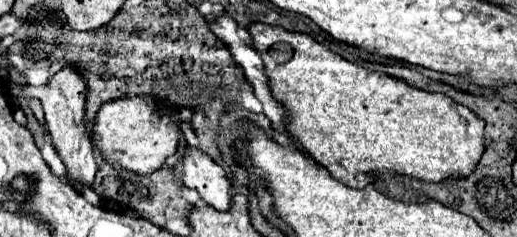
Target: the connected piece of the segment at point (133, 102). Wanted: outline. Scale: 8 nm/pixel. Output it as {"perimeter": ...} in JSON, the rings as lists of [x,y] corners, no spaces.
{"perimeter":[[[142,97],[116,99],[100,107],[96,119],[92,121],[90,141],[114,169],[126,169],[136,175],[150,175],[160,169],[166,157],[176,153],[180,141],[180,131],[176,123],[180,121],[172,111],[164,107],[156,109],[154,105],[148,105]]]}

